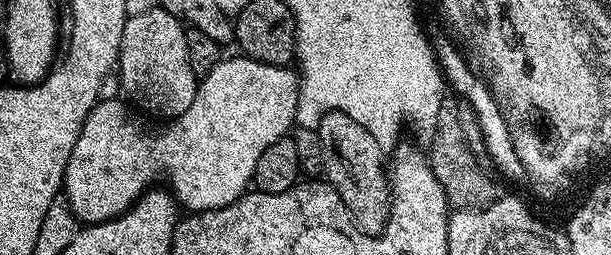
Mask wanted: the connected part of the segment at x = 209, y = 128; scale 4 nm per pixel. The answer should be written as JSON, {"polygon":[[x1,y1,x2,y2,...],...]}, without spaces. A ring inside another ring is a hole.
{"polygon":[[245,54,237,55,231,60,219,60,207,76,201,77,192,106,188,106,184,114,173,117,163,132,149,132,121,104,121,99,99,99,80,130,80,138,76,138,76,146,72,146,62,179,64,199,74,211,74,217,86,226,115,220,117,216,129,212,131,206,165,176,175,201,191,213,216,210,240,199,251,187,260,154,295,127,300,76,293,67,281,68,251,60]]}

